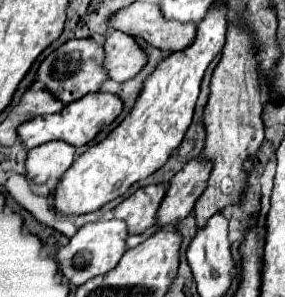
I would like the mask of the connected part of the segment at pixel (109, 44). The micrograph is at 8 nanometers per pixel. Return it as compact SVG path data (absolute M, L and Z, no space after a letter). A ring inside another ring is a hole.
M113 31L103 35L103 67L109 79L123 83L139 73L139 69L147 63L145 51L135 43L135 39L123 31Z

